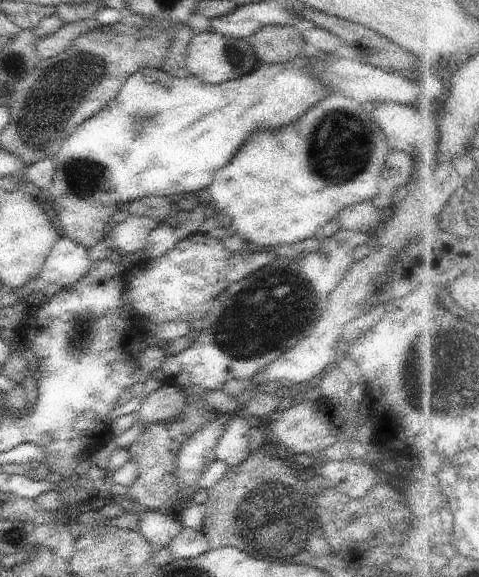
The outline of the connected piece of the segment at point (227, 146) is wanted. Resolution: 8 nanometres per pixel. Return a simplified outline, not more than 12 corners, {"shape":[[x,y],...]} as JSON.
{"shape":[[304,53],[220,84],[149,67],[56,154],[90,249],[121,207],[208,190],[332,93]]}

